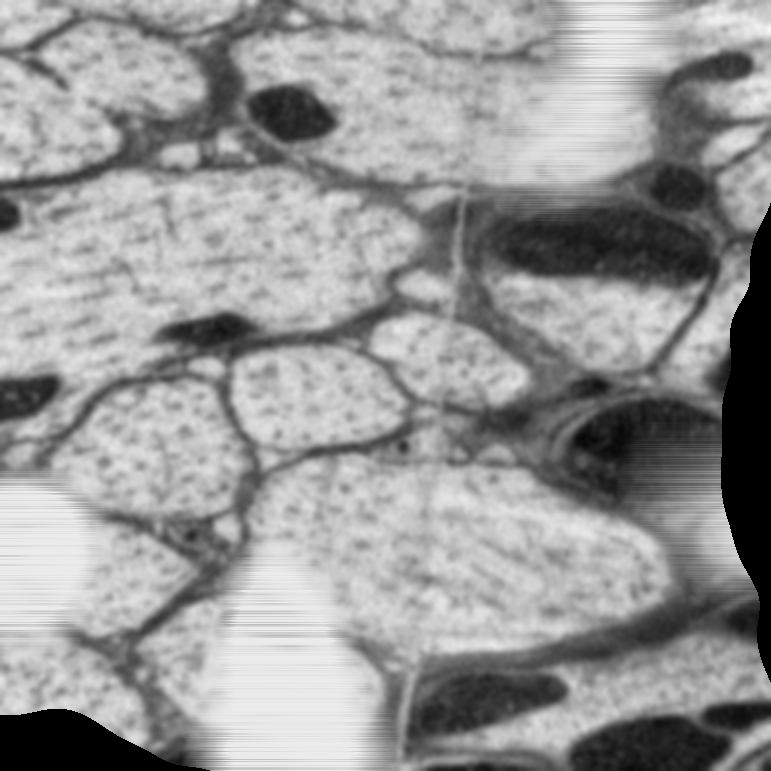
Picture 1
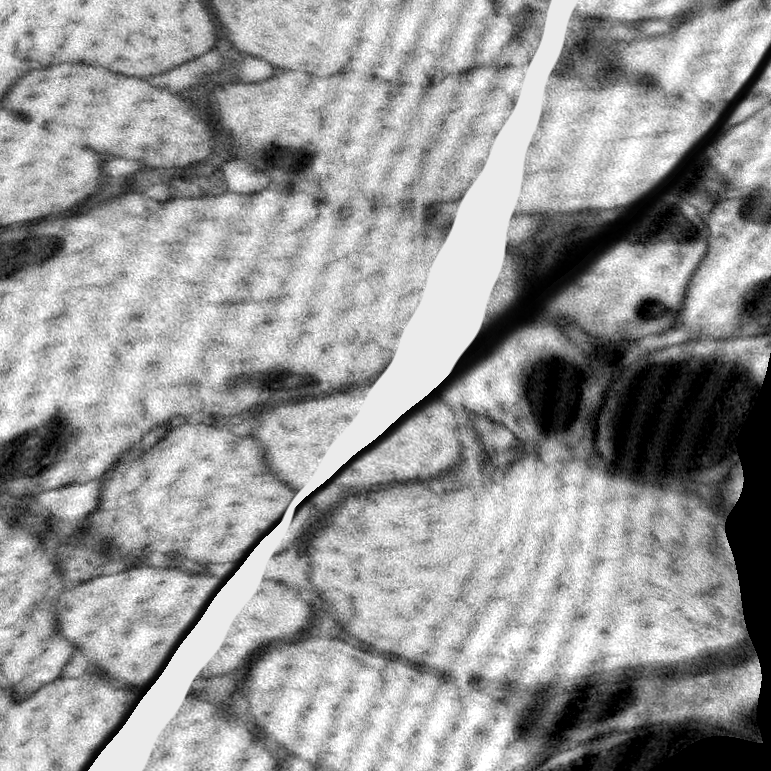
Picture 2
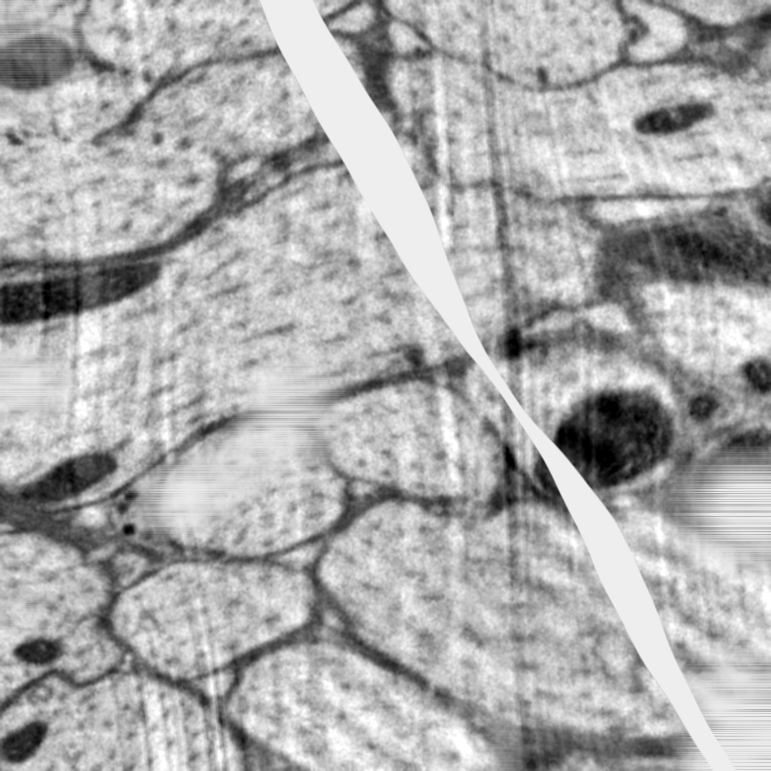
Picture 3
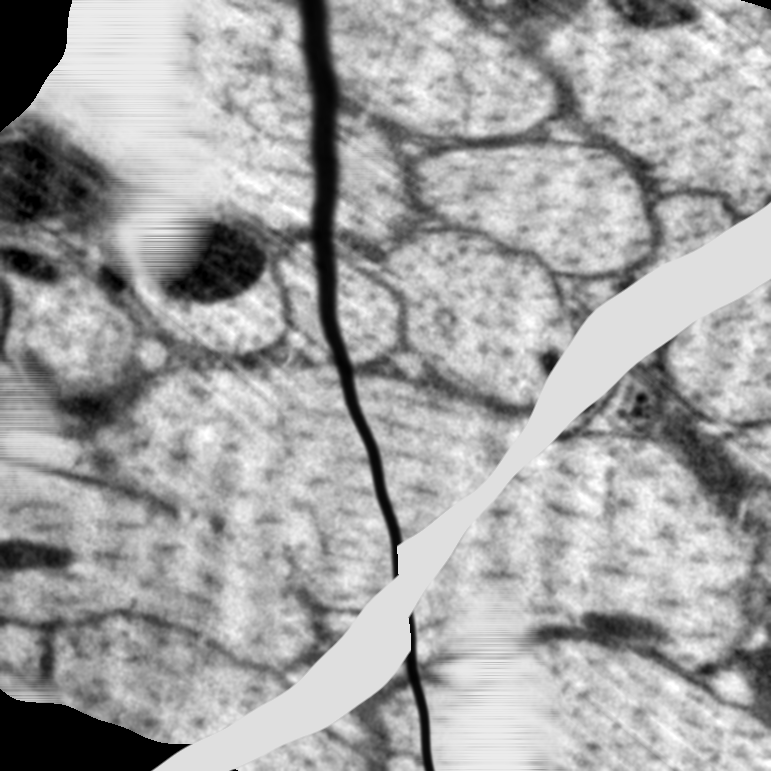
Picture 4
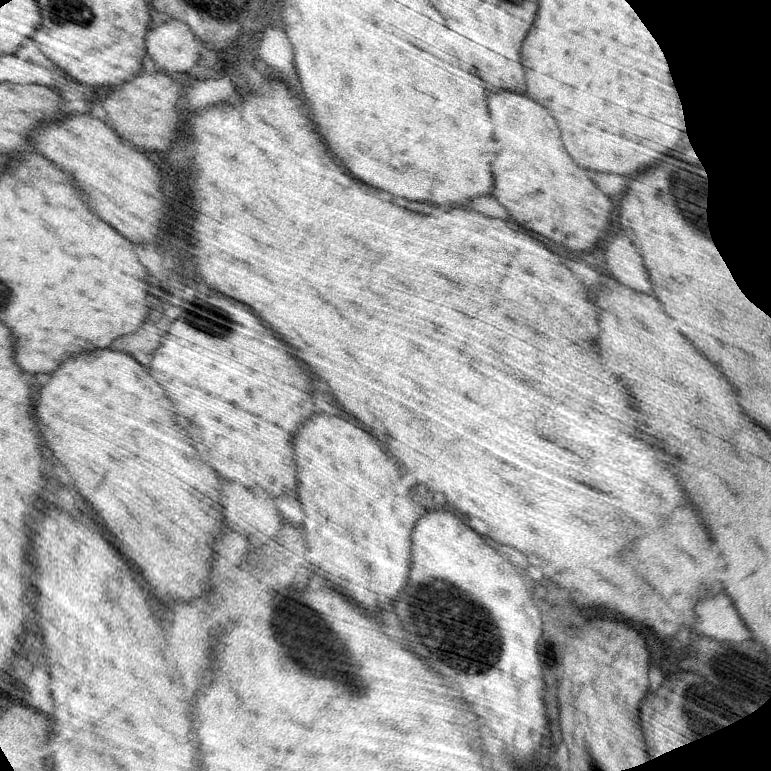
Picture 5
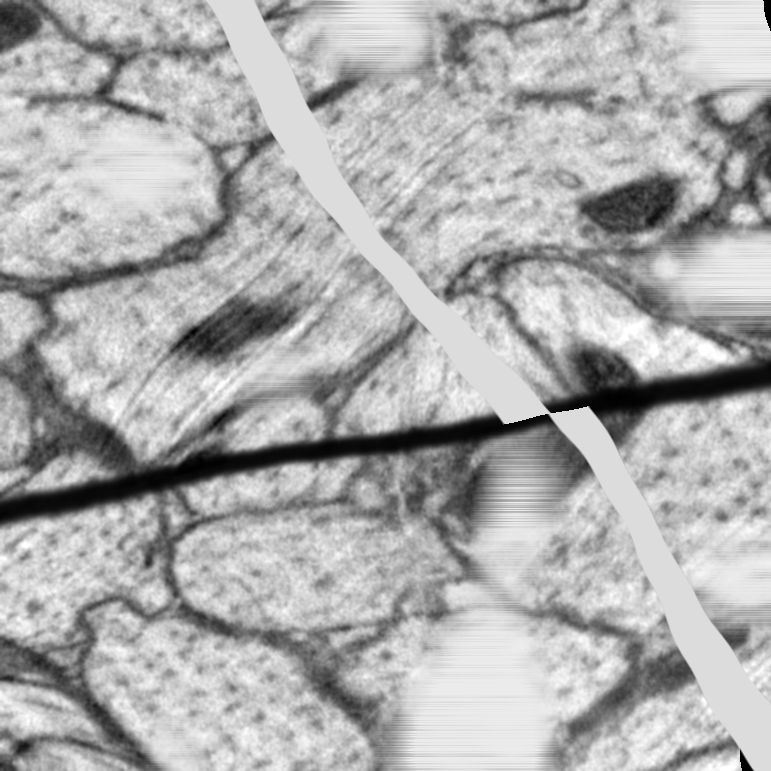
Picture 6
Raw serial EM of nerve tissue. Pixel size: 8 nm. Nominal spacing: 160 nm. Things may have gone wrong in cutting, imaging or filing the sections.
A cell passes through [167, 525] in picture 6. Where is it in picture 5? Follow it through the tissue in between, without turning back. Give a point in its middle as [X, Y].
[145, 339]

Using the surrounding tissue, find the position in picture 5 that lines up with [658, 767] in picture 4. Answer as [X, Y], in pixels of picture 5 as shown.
[370, 19]

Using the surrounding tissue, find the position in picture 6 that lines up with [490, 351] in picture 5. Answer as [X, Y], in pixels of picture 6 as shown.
[382, 192]

